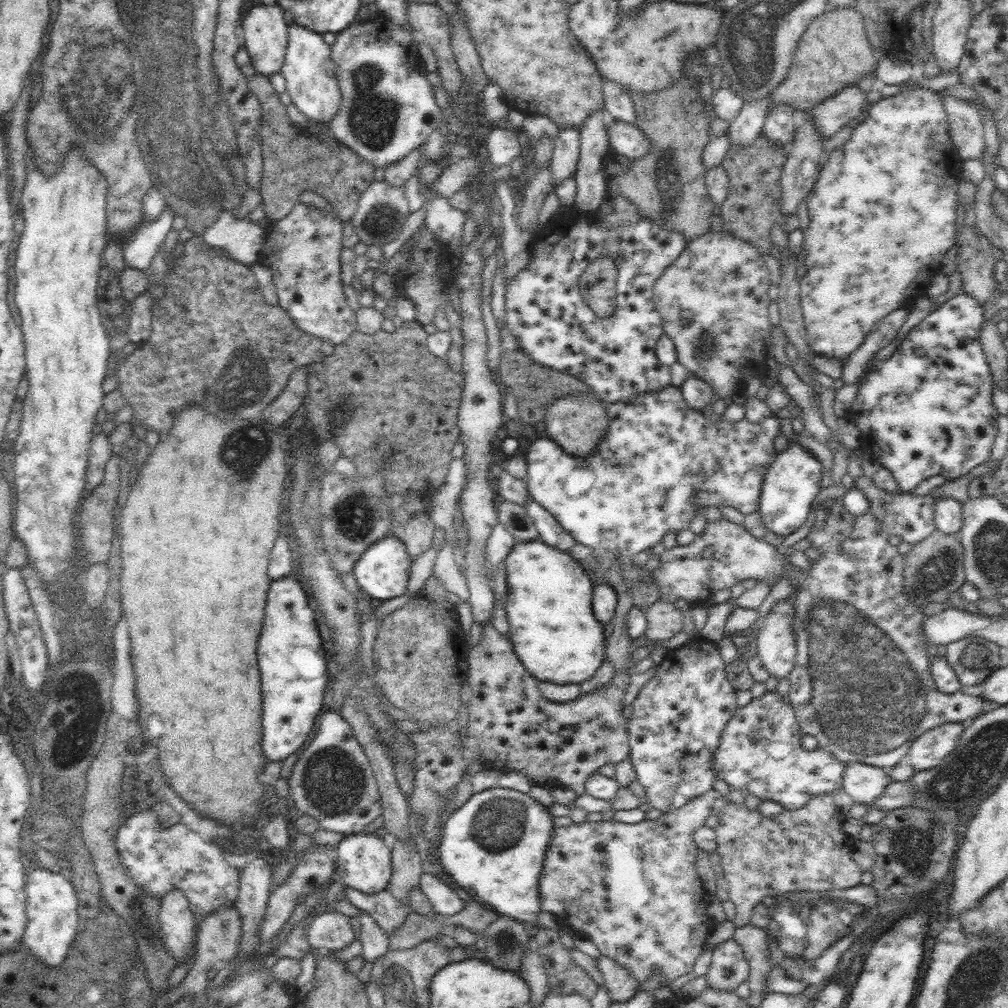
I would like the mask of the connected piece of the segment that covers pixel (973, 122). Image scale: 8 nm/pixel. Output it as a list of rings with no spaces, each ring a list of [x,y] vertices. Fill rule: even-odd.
[[[944,95],[943,105],[948,116],[948,134],[961,161],[982,159],[986,148],[982,116],[956,96]]]

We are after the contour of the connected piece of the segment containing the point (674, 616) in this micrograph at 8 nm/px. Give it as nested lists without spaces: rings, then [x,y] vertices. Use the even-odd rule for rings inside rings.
[[[658,600],[645,609],[648,640],[653,643],[669,641],[683,631],[683,612],[674,603]]]

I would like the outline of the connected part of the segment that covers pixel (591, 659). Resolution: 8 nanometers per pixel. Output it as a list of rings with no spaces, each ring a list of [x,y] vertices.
[[[542,539],[514,544],[505,560],[507,602],[506,617],[510,625],[510,641],[516,657],[526,671],[538,681],[558,685],[581,684],[590,680],[605,658],[604,626],[593,612],[595,584],[584,567],[570,553],[558,550]]]

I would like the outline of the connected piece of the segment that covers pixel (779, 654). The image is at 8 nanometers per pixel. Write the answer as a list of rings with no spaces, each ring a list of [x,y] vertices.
[[[794,595],[776,602],[758,632],[757,656],[770,676],[778,680],[788,676],[795,666],[796,638],[792,632]]]

